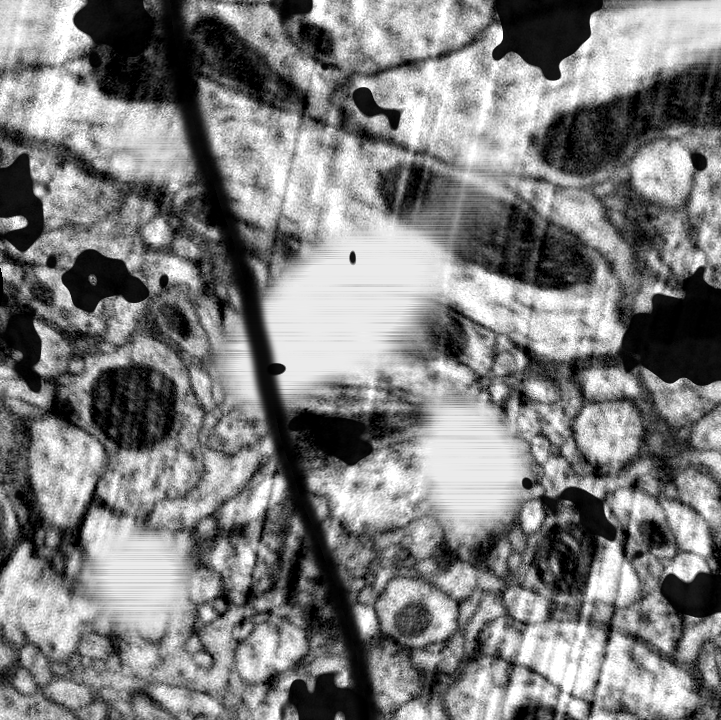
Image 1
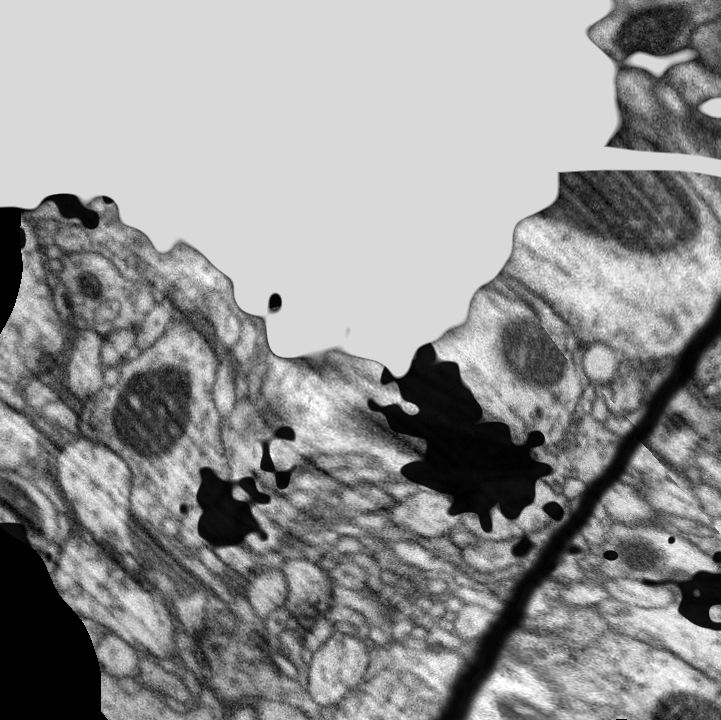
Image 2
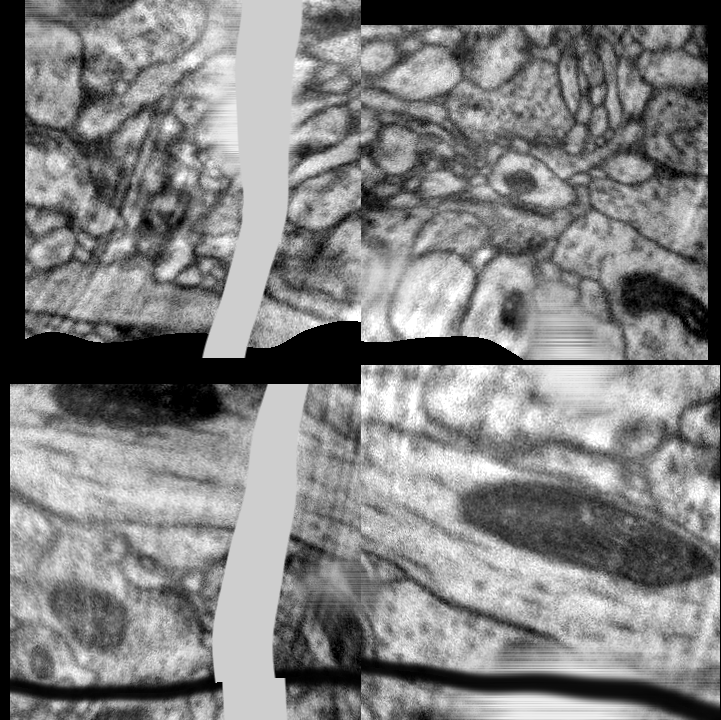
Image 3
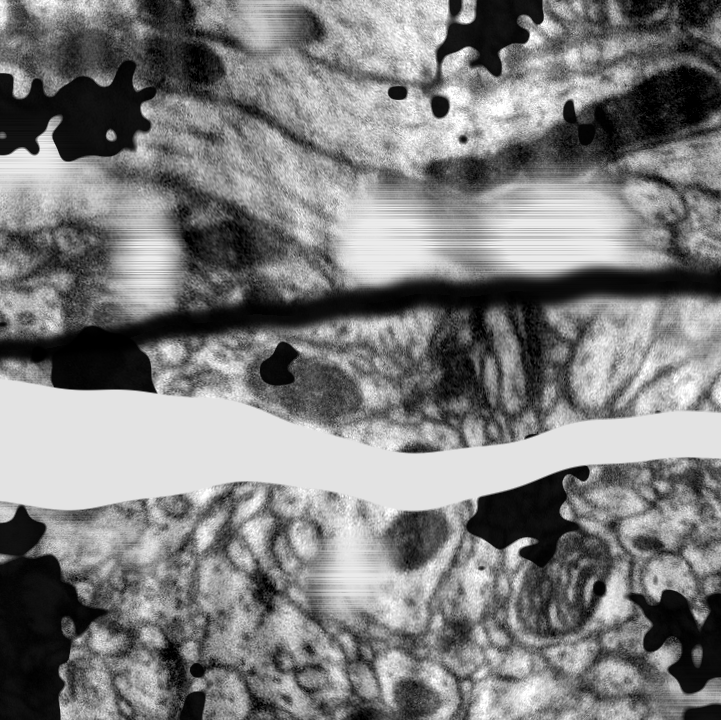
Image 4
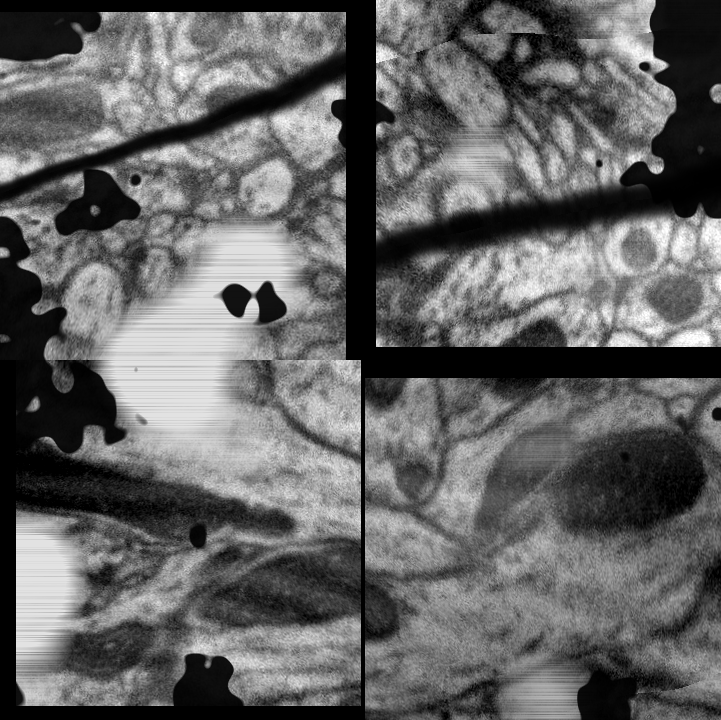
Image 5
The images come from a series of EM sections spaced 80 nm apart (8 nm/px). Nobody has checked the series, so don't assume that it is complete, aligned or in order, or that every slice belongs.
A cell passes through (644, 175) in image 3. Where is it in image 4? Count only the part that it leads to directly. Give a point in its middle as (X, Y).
(510, 661)

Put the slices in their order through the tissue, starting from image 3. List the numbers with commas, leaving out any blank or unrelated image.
3, 2, 1, 5, 4

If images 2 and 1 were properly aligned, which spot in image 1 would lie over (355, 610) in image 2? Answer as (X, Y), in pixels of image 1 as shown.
(293, 599)

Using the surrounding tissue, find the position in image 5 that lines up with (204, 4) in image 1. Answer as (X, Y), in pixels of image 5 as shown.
(531, 418)

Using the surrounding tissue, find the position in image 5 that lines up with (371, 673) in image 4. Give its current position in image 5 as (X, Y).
(676, 228)

